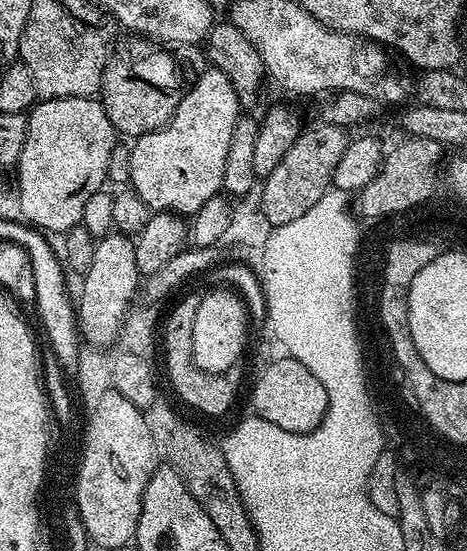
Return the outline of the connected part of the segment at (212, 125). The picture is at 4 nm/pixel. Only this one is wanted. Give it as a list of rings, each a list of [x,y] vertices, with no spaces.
[[[213,68],[206,69],[200,76],[200,80],[196,80],[189,87],[190,91],[183,93],[178,99],[178,107],[176,112],[171,116],[169,122],[162,127],[161,130],[155,130],[153,134],[146,134],[142,138],[137,139],[129,147],[130,153],[130,180],[129,185],[135,194],[140,196],[140,200],[144,200],[144,204],[150,207],[151,211],[161,212],[163,214],[175,214],[177,216],[192,216],[200,208],[204,208],[204,204],[208,204],[208,200],[219,197],[222,190],[222,181],[224,180],[224,159],[228,156],[228,144],[232,144],[232,128],[236,128],[240,117],[240,101],[236,89],[232,86],[232,81],[228,80],[228,76],[224,72],[220,72]]]

